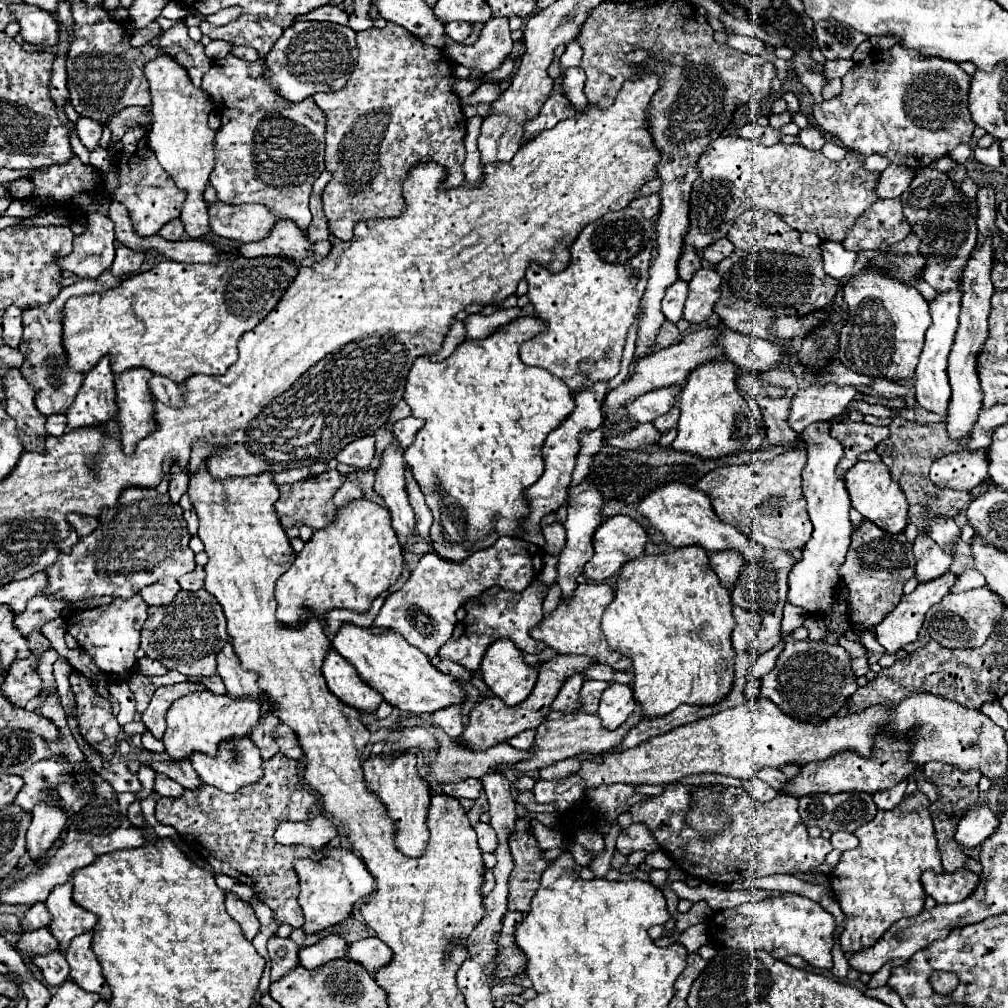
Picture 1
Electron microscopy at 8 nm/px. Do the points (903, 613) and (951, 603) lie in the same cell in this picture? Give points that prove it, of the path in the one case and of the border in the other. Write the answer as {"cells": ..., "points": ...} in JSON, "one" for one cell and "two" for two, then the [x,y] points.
{"cells":"two","points":[[923,630],[926,612],[934,604],[940,602],[946,594],[951,593]]}

